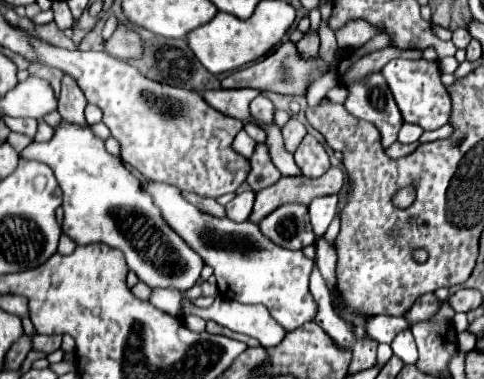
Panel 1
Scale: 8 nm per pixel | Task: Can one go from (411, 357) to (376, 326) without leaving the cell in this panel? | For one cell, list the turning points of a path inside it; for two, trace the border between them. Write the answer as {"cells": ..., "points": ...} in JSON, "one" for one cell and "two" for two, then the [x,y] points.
{"cells":"two","points":[[390,344],[393,342],[393,339],[395,339],[395,337],[399,333],[402,333],[406,330],[411,330]]}

